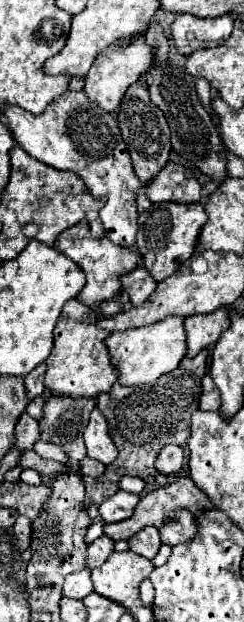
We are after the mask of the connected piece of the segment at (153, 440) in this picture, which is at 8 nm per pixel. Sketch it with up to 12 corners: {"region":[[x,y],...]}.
{"region":[[207,350],[147,386],[97,396],[119,456],[85,478],[85,508],[185,446]]}

